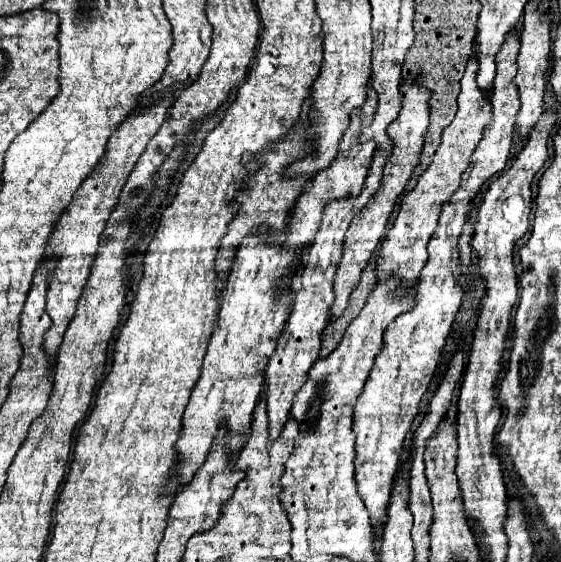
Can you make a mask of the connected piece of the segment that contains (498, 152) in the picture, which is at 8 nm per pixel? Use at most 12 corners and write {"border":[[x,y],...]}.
{"border":[[517,32],[491,122],[429,240],[415,308],[385,332],[355,404],[355,478],[387,520],[403,442],[463,300],[459,238],[509,158]]}

